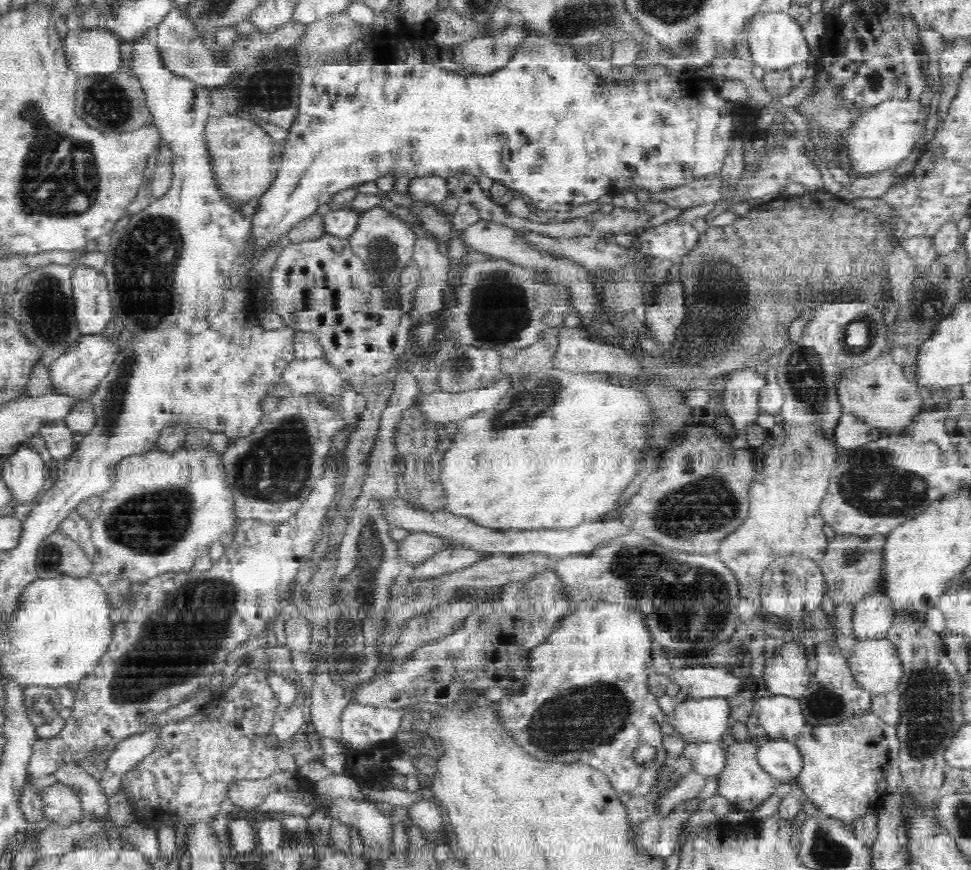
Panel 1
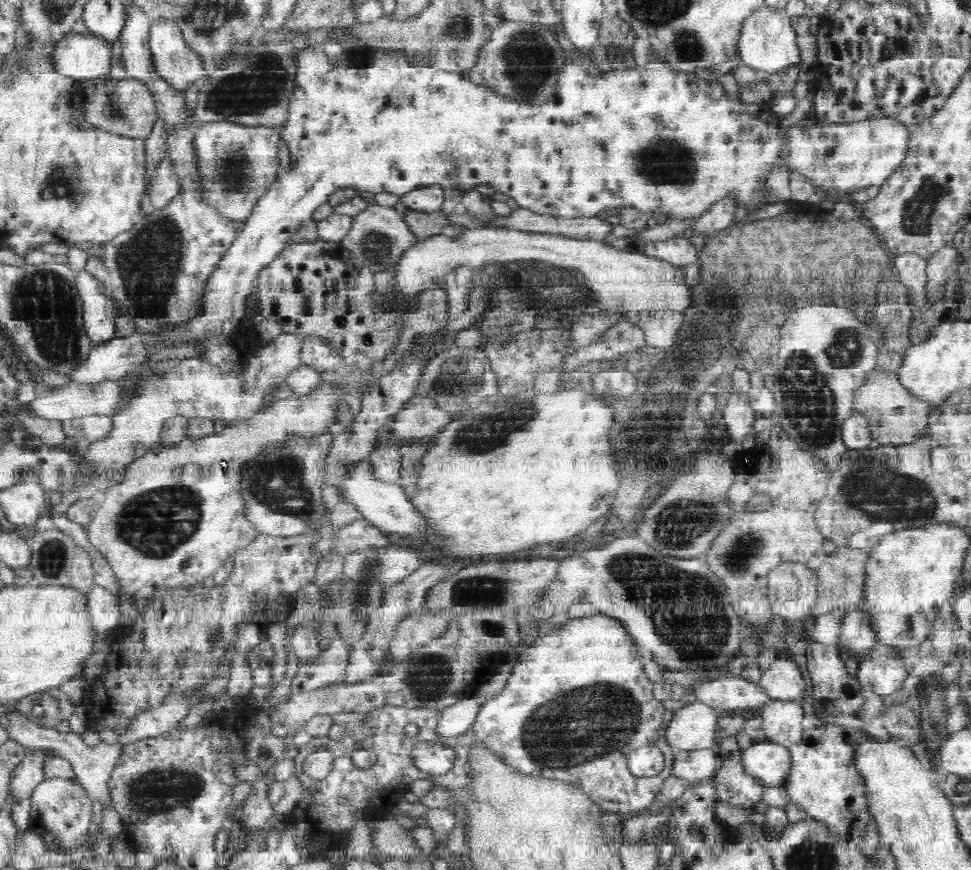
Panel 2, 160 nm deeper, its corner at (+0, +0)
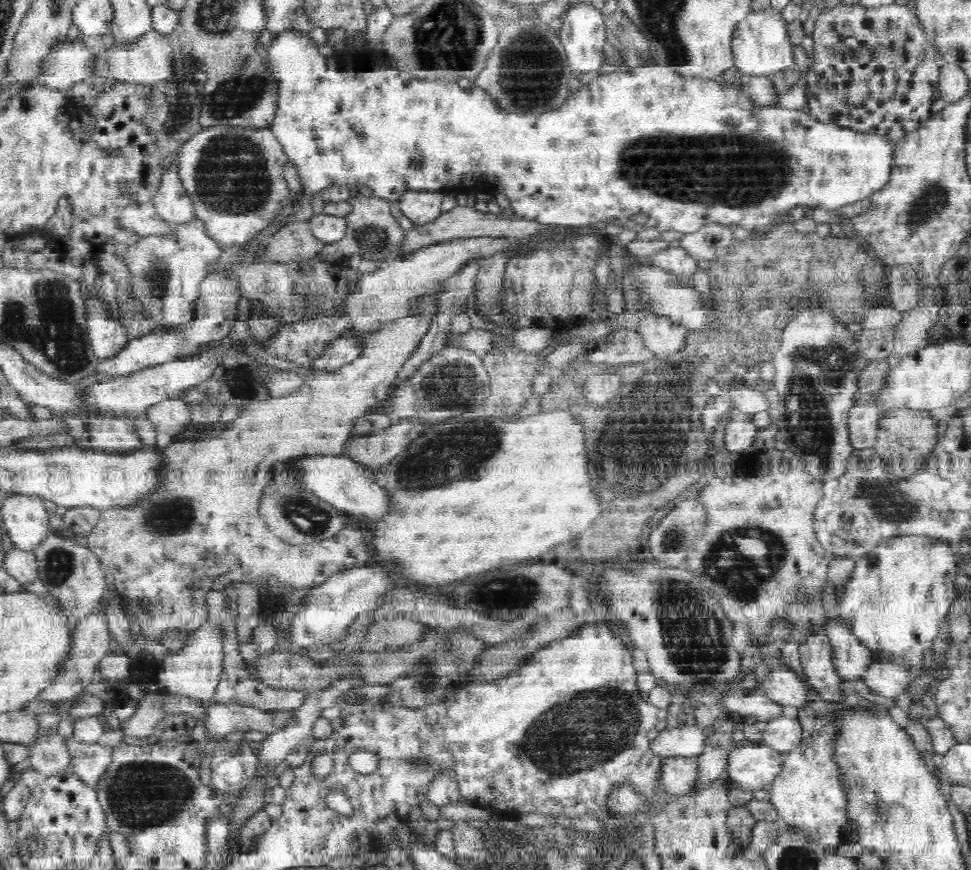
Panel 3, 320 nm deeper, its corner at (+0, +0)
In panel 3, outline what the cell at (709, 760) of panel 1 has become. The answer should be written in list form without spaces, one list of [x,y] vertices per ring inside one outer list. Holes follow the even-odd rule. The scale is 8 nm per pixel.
[[[672,756],[663,760],[662,792],[685,795],[695,790],[700,778],[697,756]]]

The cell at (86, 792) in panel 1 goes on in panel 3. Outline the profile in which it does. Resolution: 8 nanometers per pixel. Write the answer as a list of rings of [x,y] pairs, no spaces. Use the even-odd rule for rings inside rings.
[[[58,733],[38,739],[30,748],[29,761],[42,778],[62,774],[70,768],[70,755]]]

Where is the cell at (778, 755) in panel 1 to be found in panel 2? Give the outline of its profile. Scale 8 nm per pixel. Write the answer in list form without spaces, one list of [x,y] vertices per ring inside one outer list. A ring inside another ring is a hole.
[[[770,740],[753,743],[743,750],[745,769],[767,786],[784,785],[791,775],[794,760],[790,747]]]

